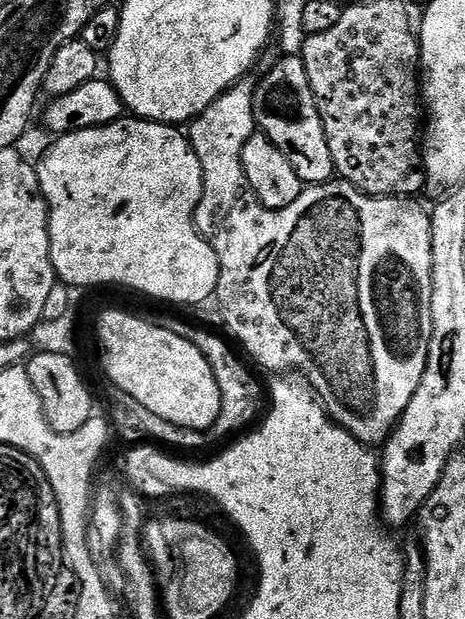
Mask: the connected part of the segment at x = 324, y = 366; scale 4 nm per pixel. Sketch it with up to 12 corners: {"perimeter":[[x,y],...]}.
{"perimeter":[[244,79],[189,125],[227,329],[368,447],[433,335],[431,213],[284,209]]}

